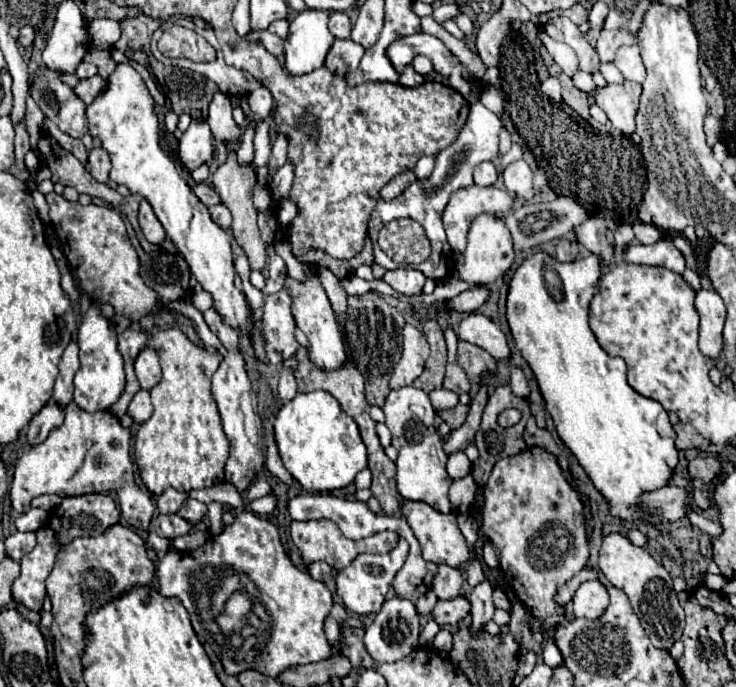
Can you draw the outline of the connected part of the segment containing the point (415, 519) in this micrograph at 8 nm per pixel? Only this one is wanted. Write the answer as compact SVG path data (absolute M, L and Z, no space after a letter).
M409 500L403 504L401 512L403 512L405 520L409 522L409 526L413 528L413 532L415 532L425 560L435 562L435 564L455 566L455 568L461 568L463 564L469 562L471 552L469 552L465 536L457 528L457 516L453 512L451 514L441 514L441 512L433 510L431 506L427 506L425 502L409 502Z

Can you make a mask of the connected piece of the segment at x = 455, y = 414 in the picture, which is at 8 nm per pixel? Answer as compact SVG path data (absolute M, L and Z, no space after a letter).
M457 404L455 408L449 408L449 410L437 410L437 414L441 416L443 422L449 424L449 428L459 428L465 418L467 418L467 412L469 412L469 406L463 406L463 404Z

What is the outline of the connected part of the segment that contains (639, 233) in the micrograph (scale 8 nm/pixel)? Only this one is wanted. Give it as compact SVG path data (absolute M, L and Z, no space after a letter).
M635 222L633 230L635 230L635 238L641 244L655 244L663 238L663 232L657 226L651 226L651 224L645 224L645 222Z

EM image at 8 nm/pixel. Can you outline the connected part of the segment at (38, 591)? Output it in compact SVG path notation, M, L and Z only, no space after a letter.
M51 528L37 530L37 546L21 558L21 574L13 582L13 600L25 604L29 610L39 612L47 596L45 580L53 570L59 540Z

